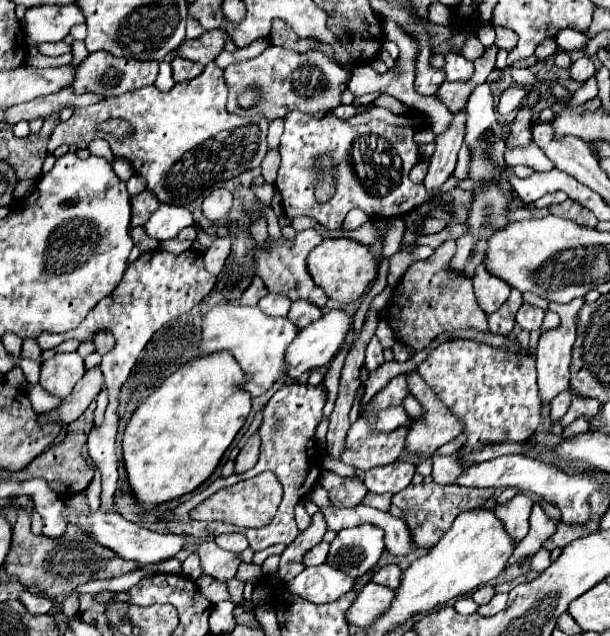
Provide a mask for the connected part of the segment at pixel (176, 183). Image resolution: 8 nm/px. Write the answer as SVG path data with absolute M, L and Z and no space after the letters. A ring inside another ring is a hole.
M209 63L199 77L177 83L169 93L159 91L155 85L147 85L119 97L103 99L85 109L75 109L69 121L61 121L55 127L47 153L53 153L63 143L73 145L103 137L109 141L113 155L117 159L127 159L161 203L187 207L187 203L193 203L215 183L259 167L267 153L267 119L261 115L239 117L227 113L225 103L227 85L223 71L215 63ZM111 117L129 121L135 127L135 133L125 141L99 133L97 123Z

